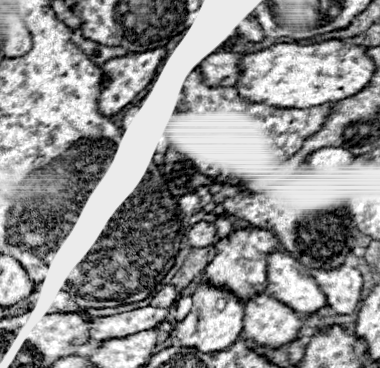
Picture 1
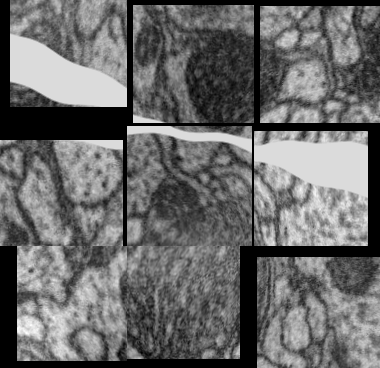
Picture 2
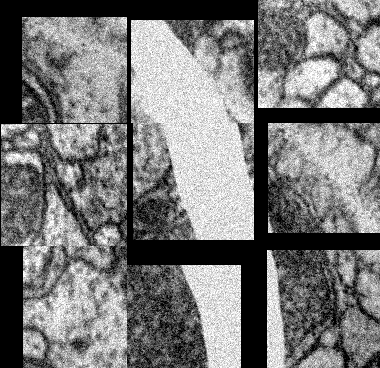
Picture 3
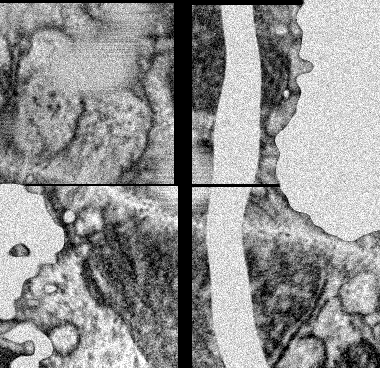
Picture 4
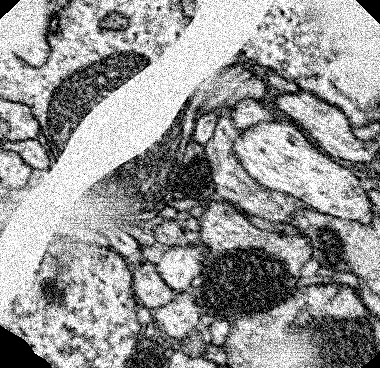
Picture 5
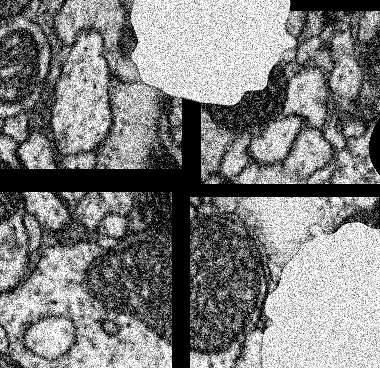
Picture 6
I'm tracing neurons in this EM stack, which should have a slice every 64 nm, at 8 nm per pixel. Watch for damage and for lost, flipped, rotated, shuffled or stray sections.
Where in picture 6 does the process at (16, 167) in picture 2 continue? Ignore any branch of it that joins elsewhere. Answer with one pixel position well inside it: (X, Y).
(17, 128)

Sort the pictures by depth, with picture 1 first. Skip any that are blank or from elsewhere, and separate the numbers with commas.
1, 3, 4, 6, 2, 5

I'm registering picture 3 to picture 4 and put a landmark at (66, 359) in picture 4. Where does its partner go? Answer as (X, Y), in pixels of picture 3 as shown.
(83, 366)

